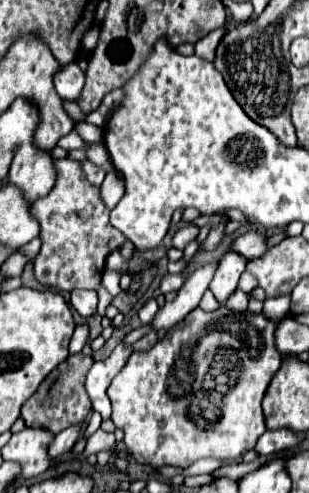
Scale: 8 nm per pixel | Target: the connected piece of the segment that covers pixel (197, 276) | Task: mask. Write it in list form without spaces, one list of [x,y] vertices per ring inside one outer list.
[[[217,262],[205,264],[197,268],[181,286],[177,296],[171,302],[165,302],[165,306],[159,308],[157,316],[153,318],[151,328],[153,330],[169,330],[175,324],[179,324],[193,308],[197,308],[203,292],[209,288],[209,282],[213,278],[213,272],[217,268]]]

